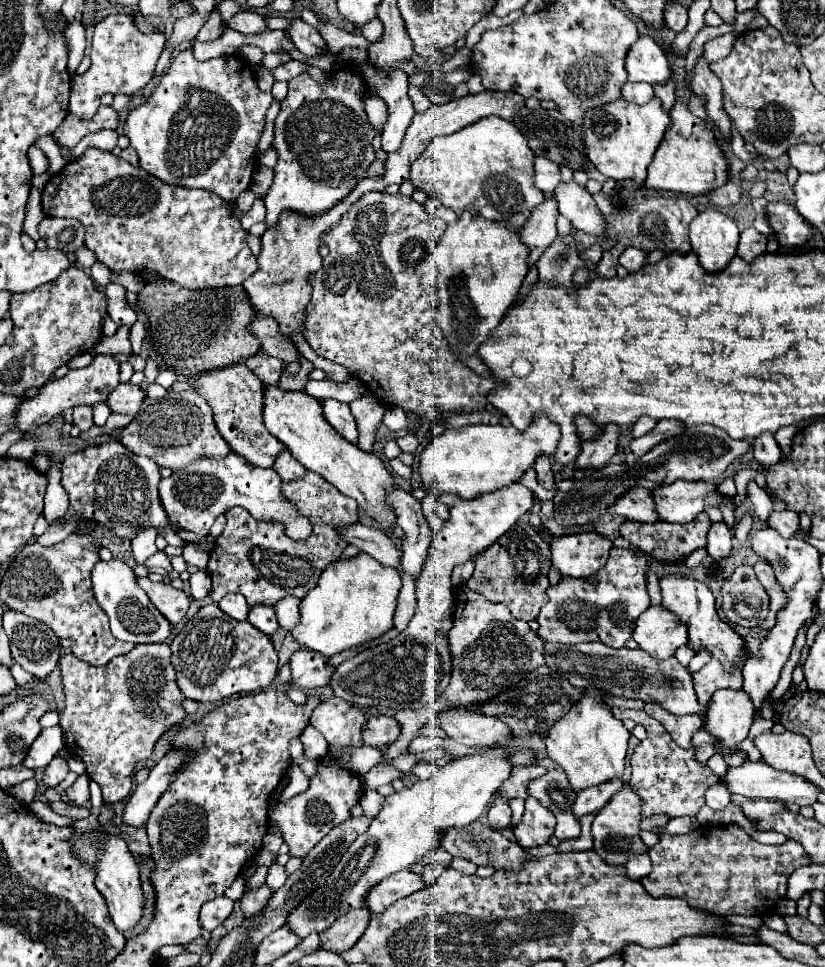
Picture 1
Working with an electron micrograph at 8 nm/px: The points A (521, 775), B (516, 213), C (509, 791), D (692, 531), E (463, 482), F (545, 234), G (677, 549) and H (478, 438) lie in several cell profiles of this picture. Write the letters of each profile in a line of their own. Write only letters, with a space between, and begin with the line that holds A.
A C
B
D G
E H
F

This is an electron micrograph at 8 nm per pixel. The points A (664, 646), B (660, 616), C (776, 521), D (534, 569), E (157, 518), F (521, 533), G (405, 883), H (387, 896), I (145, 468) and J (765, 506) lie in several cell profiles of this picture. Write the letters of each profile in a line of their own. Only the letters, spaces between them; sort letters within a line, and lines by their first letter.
A B
C
D F
E I
G H
J

